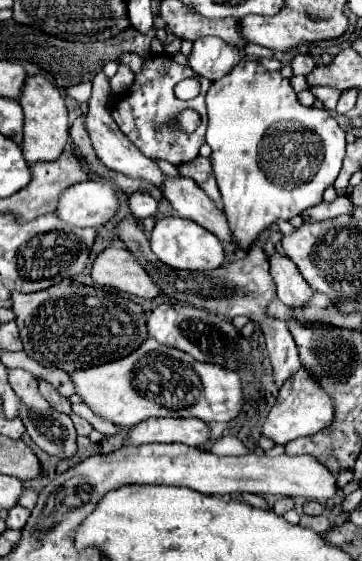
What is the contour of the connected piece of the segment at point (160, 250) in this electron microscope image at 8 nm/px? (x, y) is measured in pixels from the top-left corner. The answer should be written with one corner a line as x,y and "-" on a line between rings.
178,216
160,218
152,230
150,244
158,260
176,270
214,270
220,268
220,264
224,262
222,242
212,232
198,226
194,220
186,220

